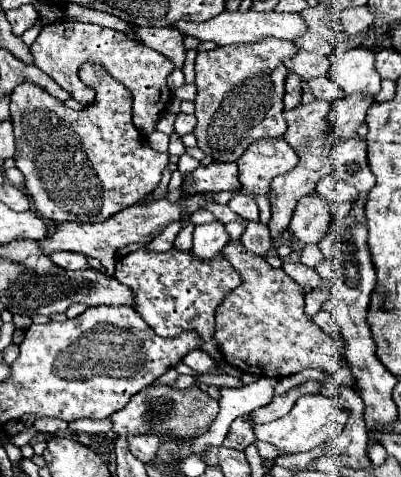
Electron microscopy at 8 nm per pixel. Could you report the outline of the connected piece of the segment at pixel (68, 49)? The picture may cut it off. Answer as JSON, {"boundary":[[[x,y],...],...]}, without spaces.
{"boundary":[[[57,21],[41,29],[39,37],[31,45],[31,53],[33,53],[35,65],[41,71],[53,77],[63,89],[73,93],[73,99],[85,105],[91,105],[95,101],[95,89],[85,85],[79,79],[79,67],[83,63],[101,65],[111,77],[115,77],[131,91],[133,103],[135,103],[135,127],[143,135],[155,129],[155,121],[159,113],[165,111],[169,105],[171,91],[167,87],[167,77],[175,69],[175,63],[171,63],[171,59],[163,59],[159,51],[129,39],[121,31],[101,27],[101,25],[91,25],[91,23],[79,23],[79,21]]]}

